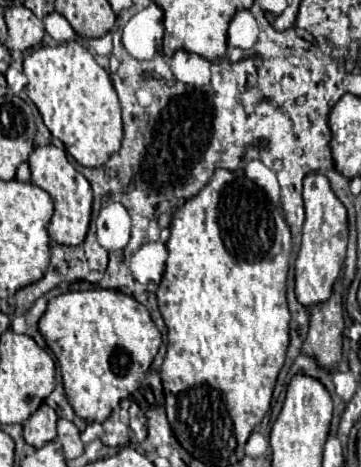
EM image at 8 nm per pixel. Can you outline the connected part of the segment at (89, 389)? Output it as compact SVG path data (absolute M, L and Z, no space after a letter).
M114 289L70 291L50 299L38 329L58 359L68 403L88 423L106 421L122 399L133 395L162 343L148 309Z

